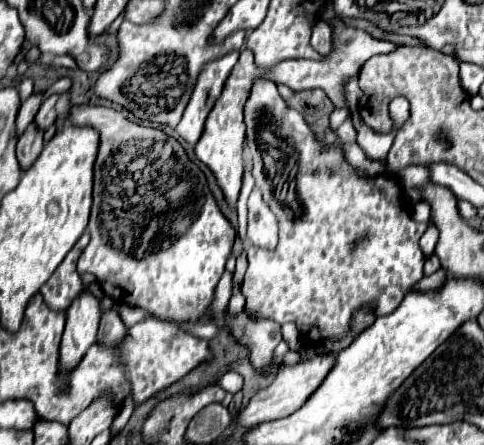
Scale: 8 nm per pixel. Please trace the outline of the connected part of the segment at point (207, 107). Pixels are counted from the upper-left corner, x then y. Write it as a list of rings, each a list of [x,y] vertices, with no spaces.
[[[232,50],[224,56],[208,62],[208,66],[204,66],[204,70],[200,72],[200,78],[196,80],[192,98],[184,110],[180,124],[176,126],[176,132],[188,144],[194,146],[200,140],[202,130],[204,130],[204,122],[206,122],[214,102],[218,100],[222,86],[238,60],[238,54],[240,54],[238,50]]]

